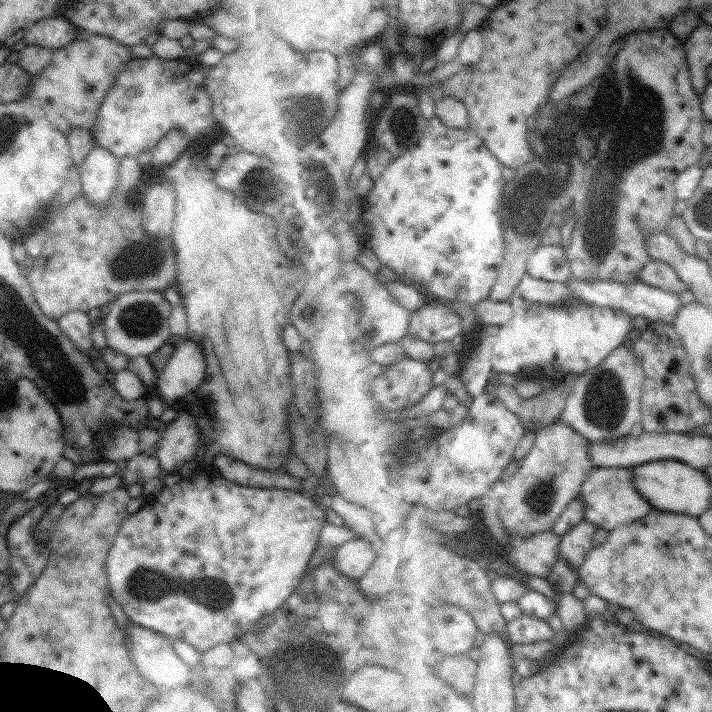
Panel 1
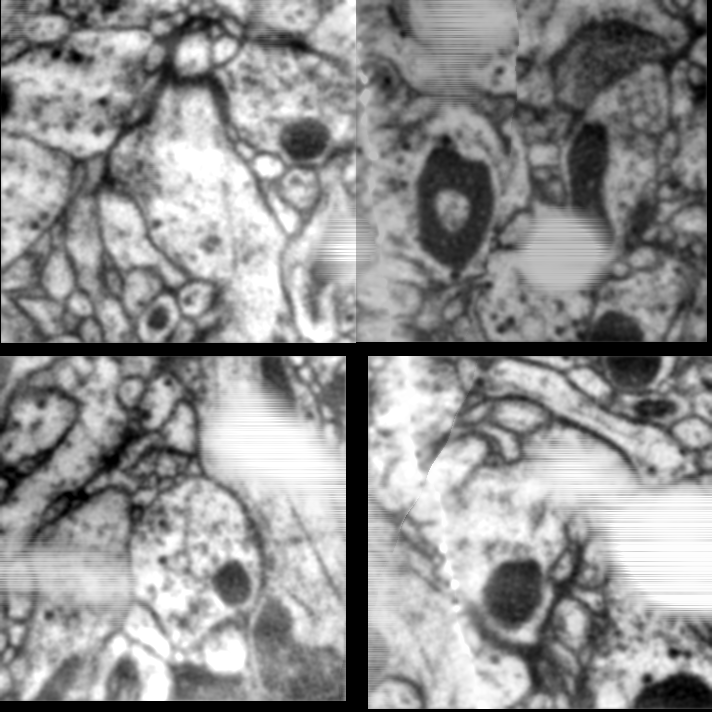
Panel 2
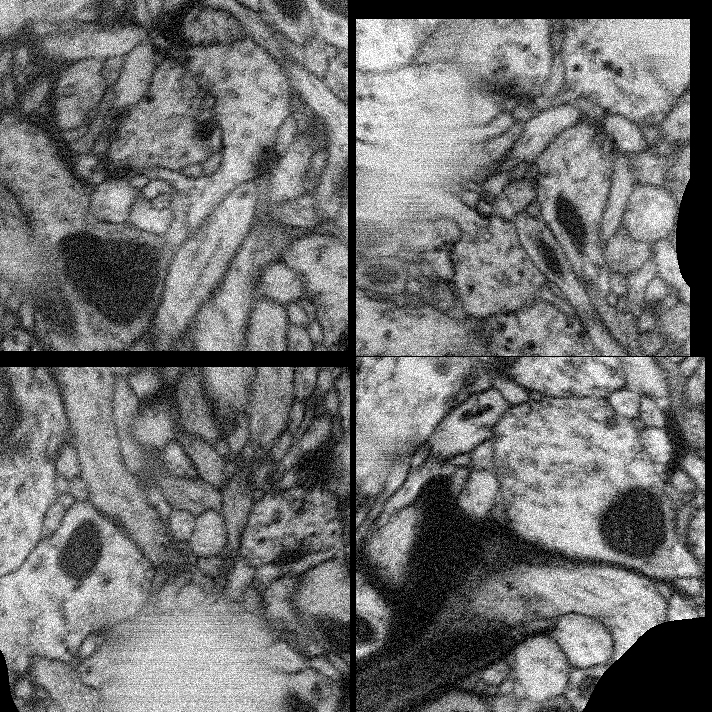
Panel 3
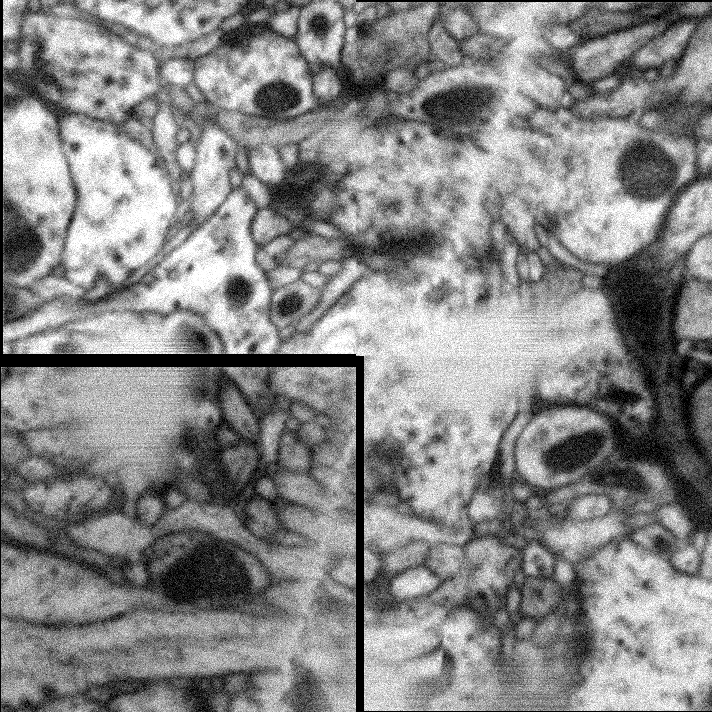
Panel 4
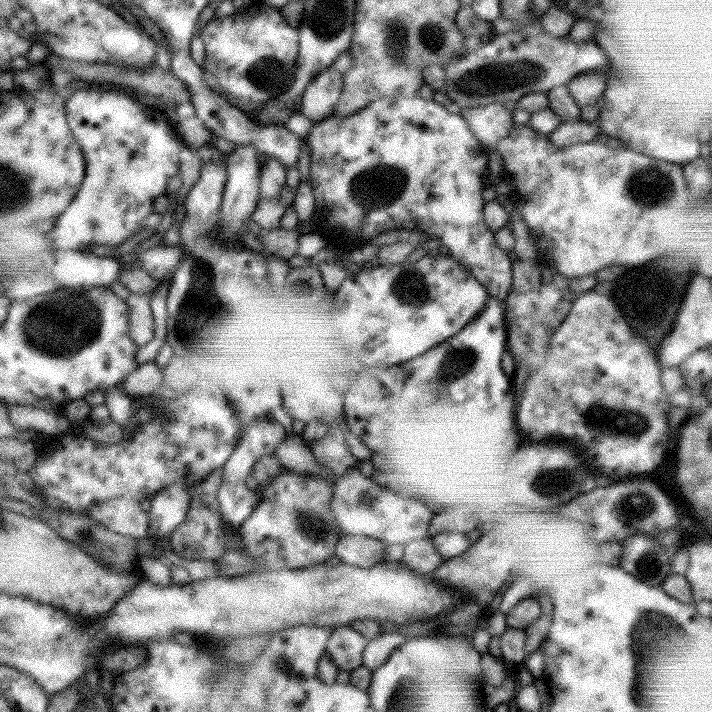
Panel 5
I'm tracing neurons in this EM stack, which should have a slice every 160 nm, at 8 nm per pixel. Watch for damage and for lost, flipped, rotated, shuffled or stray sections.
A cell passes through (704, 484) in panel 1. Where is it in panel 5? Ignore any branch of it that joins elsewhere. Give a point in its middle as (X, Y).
(388, 314)

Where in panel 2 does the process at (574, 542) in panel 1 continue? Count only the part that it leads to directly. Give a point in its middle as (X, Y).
(594, 564)

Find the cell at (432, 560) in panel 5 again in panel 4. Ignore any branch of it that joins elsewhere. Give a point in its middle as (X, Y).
(422, 581)

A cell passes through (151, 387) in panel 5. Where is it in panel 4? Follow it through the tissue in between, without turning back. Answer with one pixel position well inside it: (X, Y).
(74, 448)

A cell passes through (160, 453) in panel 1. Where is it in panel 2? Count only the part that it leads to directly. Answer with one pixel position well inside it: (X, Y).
(180, 434)

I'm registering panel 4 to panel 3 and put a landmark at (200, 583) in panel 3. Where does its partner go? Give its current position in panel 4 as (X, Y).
(496, 553)

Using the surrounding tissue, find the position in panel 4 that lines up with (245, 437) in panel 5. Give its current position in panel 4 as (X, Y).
(217, 473)

